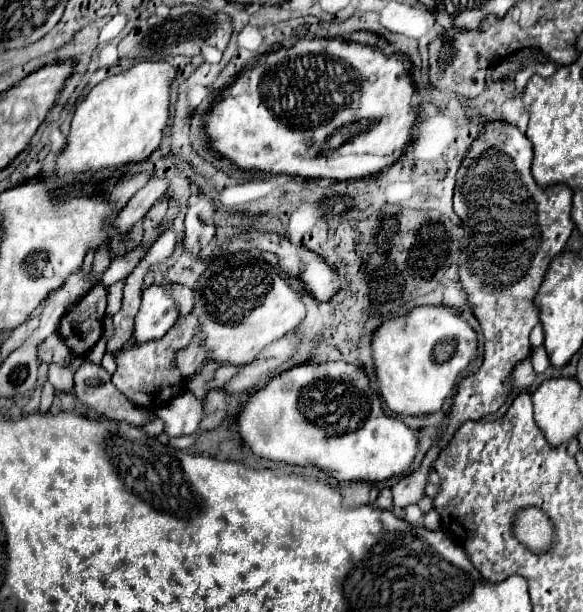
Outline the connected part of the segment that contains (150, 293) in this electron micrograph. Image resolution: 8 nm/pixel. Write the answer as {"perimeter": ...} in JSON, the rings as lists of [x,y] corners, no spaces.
{"perimeter":[[[151,284],[143,292],[141,308],[135,316],[135,342],[149,342],[163,338],[177,322],[177,306],[167,286]]]}

